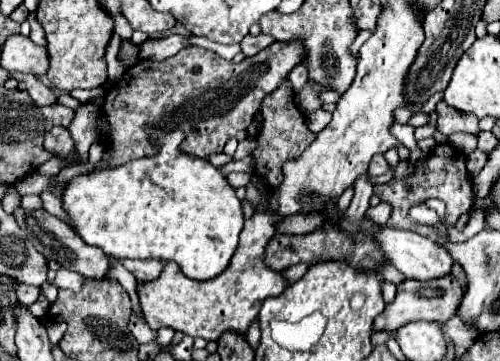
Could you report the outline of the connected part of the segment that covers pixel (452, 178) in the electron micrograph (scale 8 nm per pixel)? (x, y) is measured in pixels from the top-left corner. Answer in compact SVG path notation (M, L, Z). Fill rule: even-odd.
M439 144L429 154L425 166L415 168L407 178L403 178L403 180L393 178L387 184L375 186L375 194L381 198L381 202L387 202L393 208L387 226L419 232L419 234L435 240L439 246L443 246L443 242L447 242L447 228L455 226L455 222L459 220L459 216L467 214L473 208L473 202L475 202L473 182L471 182L471 178L467 178L467 166L465 166L465 162L467 162L467 156L461 150L457 150L457 148L449 146L449 144ZM427 198L439 198L447 206L445 214L439 218L439 228L427 228L427 226L421 228L421 224L415 222L415 220L411 220L411 216L409 216L409 208L413 204L425 202Z

